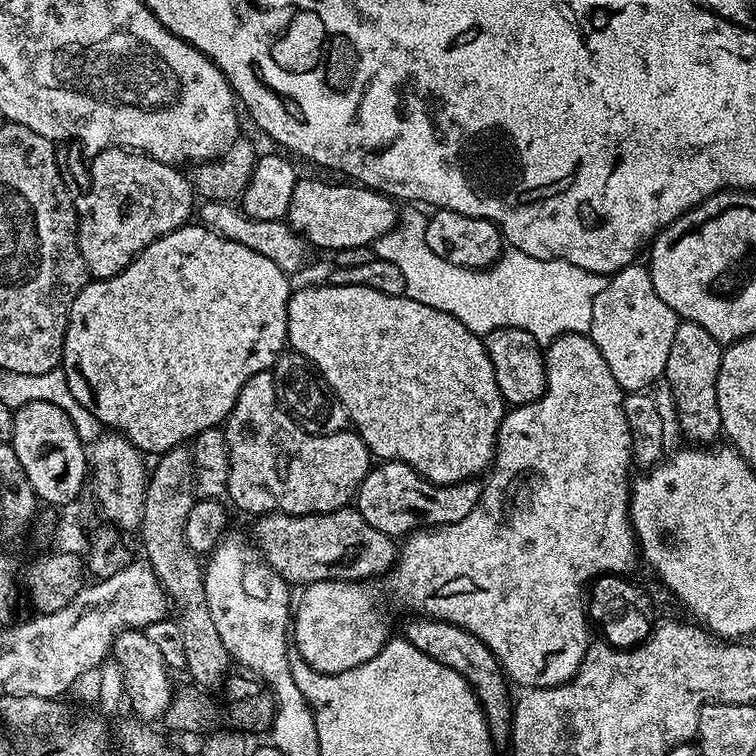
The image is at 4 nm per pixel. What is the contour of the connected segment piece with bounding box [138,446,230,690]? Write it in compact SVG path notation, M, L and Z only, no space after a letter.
M184 446L171 448L159 457L157 465L151 469L147 490L144 491L138 535L140 535L141 542L144 543L143 559L152 567L158 582L164 588L164 593L168 596L171 607L174 609L174 619L182 630L182 639L184 645L186 645L187 675L192 675L194 678L192 680L201 689L209 690L208 688L218 687L220 679L227 674L230 657L226 646L222 646L222 638L218 634L218 629L214 626L214 621L210 619L210 606L206 606L204 570L201 561L196 561L199 560L197 553L188 549L184 534L186 514L190 514L190 510L197 499L191 451Z

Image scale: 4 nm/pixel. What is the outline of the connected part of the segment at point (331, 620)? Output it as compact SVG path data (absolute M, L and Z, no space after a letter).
M323 580L303 589L304 597L299 597L294 608L294 648L300 651L299 659L322 674L342 674L342 670L362 666L362 662L368 662L384 649L390 639L388 620L384 617L383 602L372 597L371 586L363 580Z

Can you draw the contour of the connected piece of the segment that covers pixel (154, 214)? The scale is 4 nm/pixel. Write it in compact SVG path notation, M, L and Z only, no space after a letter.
M103 148L100 152L95 153L91 157L92 165L89 166L88 172L92 175L92 181L88 184L88 192L78 192L78 190L72 192L72 202L76 206L76 215L78 217L78 231L80 234L80 253L82 258L86 262L88 267L89 277L105 280L110 278L114 274L121 272L126 266L130 266L130 262L134 259L139 252L146 250L146 246L150 246L158 238L162 238L166 234L170 234L174 230L184 227L189 223L191 214L194 212L194 204L192 208L192 196L194 197L194 184L191 179L188 180L183 176L179 167L171 164L164 164L161 160L155 160L153 156L145 156L143 152L137 152L135 150L129 150L127 148Z

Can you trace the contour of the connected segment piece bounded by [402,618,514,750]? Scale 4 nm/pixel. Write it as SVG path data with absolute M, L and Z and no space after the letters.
M439 618L412 620L405 626L402 636L415 648L422 650L422 654L430 654L434 662L442 662L442 666L450 666L458 674L462 674L462 678L466 678L484 712L493 745L500 750L507 749L512 739L514 696L508 693L510 681L504 675L504 669L497 662L496 655L492 653L490 646L486 646L482 638L470 634L470 630L458 626L452 620Z

